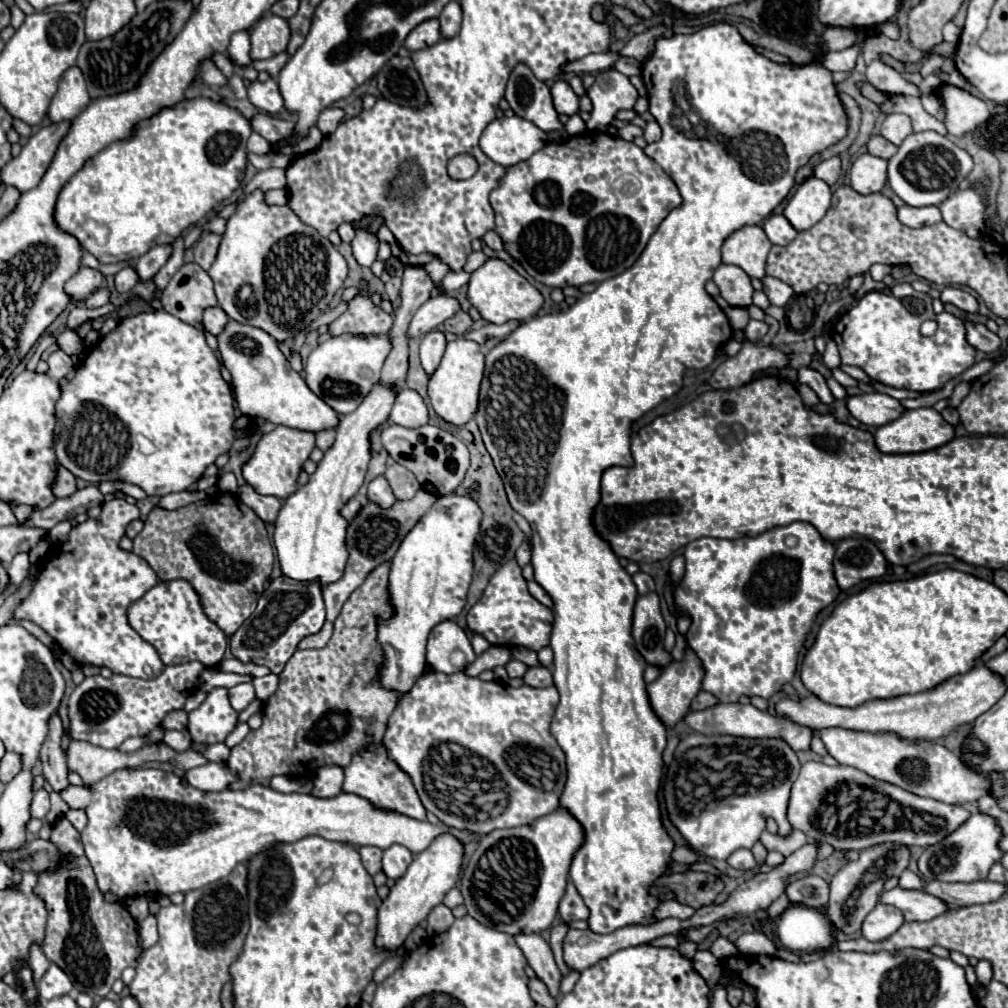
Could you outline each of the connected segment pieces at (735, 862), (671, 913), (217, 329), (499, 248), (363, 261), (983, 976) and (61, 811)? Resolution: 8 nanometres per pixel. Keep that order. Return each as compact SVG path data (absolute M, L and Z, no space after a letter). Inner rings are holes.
M736 850L728 858L728 864L732 868L738 868L738 870L752 870L752 868L756 868L756 860L754 860L754 856L752 856L750 850Z
M670 900L670 902L664 902L656 908L656 918L678 918L678 920L688 920L694 916L694 908L686 906L686 904L680 904L676 900Z
M208 308L208 312L204 312L204 330L206 332L210 332L210 334L214 334L214 336L218 336L224 328L226 328L226 324L228 324L228 316L226 316L226 312L222 310L222 308Z
M490 230L490 232L486 232L482 240L484 240L484 244L486 244L488 248L492 248L494 252L500 252L500 254L504 252L504 244L502 244L502 240L500 240L500 236L498 236L498 234L494 232L494 230Z
M356 230L356 238L352 240L352 250L354 258L358 260L360 266L372 266L376 260L376 250L378 250L378 238L366 230Z
M980 960L976 964L976 976L978 976L980 984L988 986L988 982L992 980L992 964L990 964L990 960Z
M45 781L44 789L50 792L50 811L46 816L46 823L49 825L54 825L55 822L62 816L64 816L68 811L68 805L60 798L60 795L56 793L49 783Z

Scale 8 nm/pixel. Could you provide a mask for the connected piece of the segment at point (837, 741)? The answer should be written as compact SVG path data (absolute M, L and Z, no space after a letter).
M826 728L818 732L828 752L846 766L854 766L862 772L868 772L876 780L884 780L896 784L916 796L934 798L946 804L966 804L976 802L984 794L990 794L992 780L978 772L970 772L970 768L950 752L948 748L936 742L924 740L904 740L896 734L872 734L872 732L854 732L844 728Z

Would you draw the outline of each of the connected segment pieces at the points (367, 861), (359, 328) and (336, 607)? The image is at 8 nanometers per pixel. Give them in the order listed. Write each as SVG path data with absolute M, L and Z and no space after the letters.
M364 846L364 848L358 848L358 852L360 852L360 856L362 856L362 864L364 864L364 868L368 870L368 874L374 876L376 872L382 870L382 864L380 864L380 860L382 860L382 850L380 850L380 848Z
M362 288L360 294L350 300L348 310L330 324L330 334L356 334L356 336L384 336L392 328L392 316L382 312L370 302L370 294Z
M418 490L418 494L412 500L396 502L396 508L390 508L390 510L376 508L376 504L372 504L372 502L368 502L364 506L364 512L360 512L360 516L356 516L356 520L352 520L350 526L348 526L346 548L348 548L350 558L348 558L344 576L336 584L328 584L328 588L324 588L324 592L322 592L324 604L326 604L326 622L316 634L310 634L310 636L300 640L300 644L298 644L300 650L304 650L304 648L324 648L324 644L328 644L328 640L332 636L334 620L340 614L340 608L342 608L344 600L348 600L348 596L364 582L364 578L368 576L368 572L372 568L376 568L378 564L394 558L394 554L396 554L398 546L402 544L404 536L416 526L416 522L424 516L424 512L428 512L432 508L434 502L436 502L434 494L430 494L426 490Z

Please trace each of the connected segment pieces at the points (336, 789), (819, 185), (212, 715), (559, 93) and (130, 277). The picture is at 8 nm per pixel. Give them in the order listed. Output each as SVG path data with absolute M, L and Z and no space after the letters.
M324 766L314 776L314 796L332 798L342 792L344 768L342 766Z
M810 176L796 188L794 196L788 200L784 216L798 232L808 230L824 218L826 210L830 208L830 198L832 198L830 186Z
M216 688L188 714L188 732L192 738L210 738L210 744L224 742L236 728L236 718L238 712L228 704L226 688Z
M556 82L552 88L552 98L554 98L554 108L558 114L578 114L580 112L580 98L576 96L576 92L566 84L566 82Z
M124 268L120 270L116 276L114 276L114 282L116 282L116 290L118 292L130 292L136 282L138 282L138 276L134 272L134 268Z

